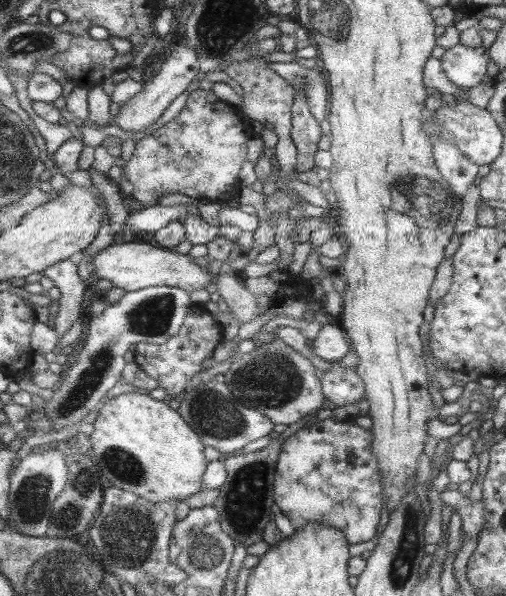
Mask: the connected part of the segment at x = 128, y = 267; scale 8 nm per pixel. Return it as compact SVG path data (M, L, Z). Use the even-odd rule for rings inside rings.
M148 243L111 244L97 252L91 258L93 263L92 276L107 279L117 289L123 291L137 291L144 287L169 286L178 287L188 294L196 289L205 289L208 283L218 283L219 275L211 276L207 269L194 263L188 255L179 255L169 249L156 248Z

